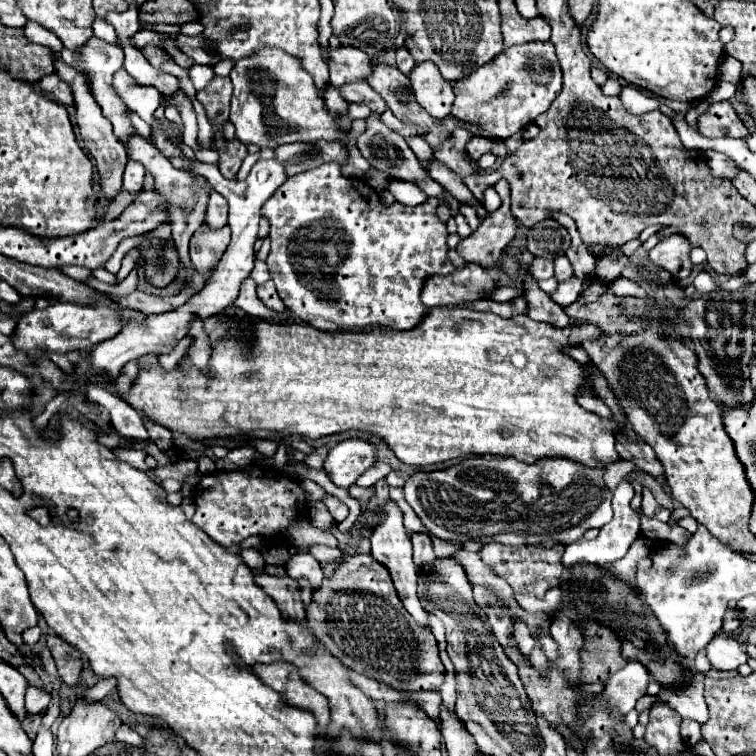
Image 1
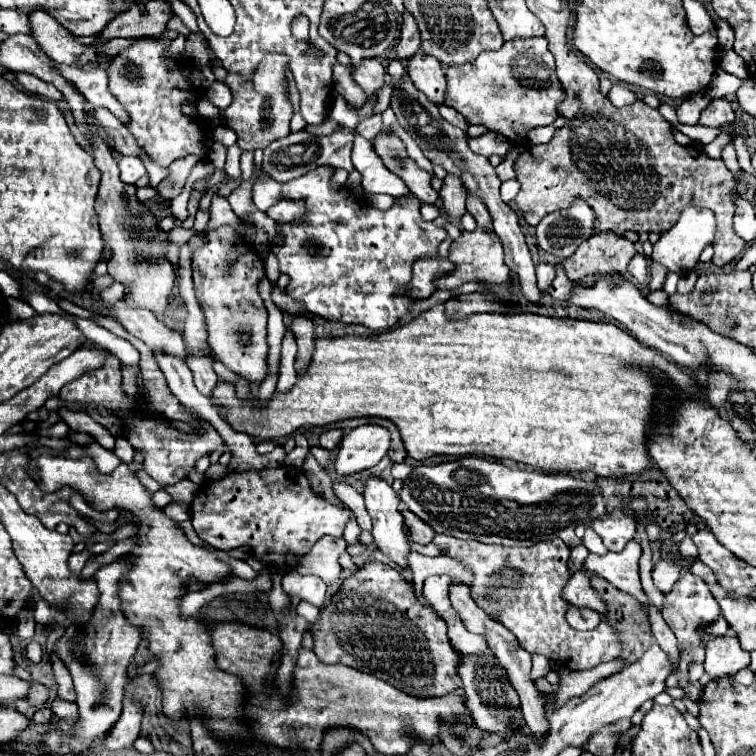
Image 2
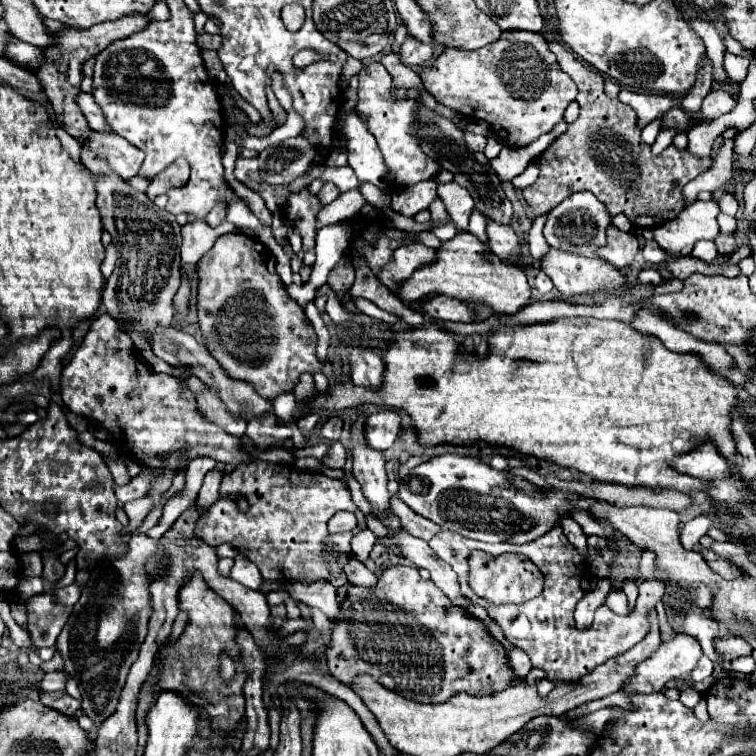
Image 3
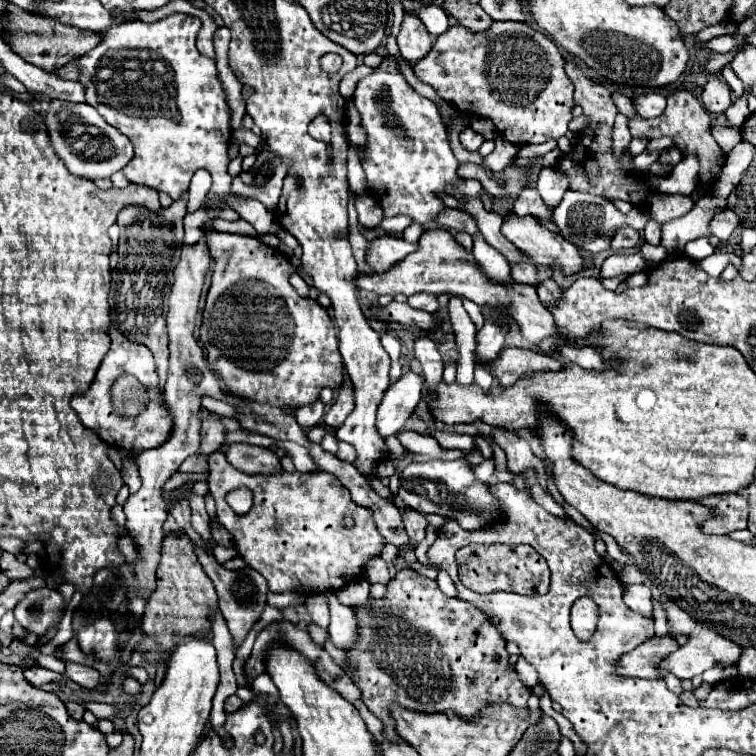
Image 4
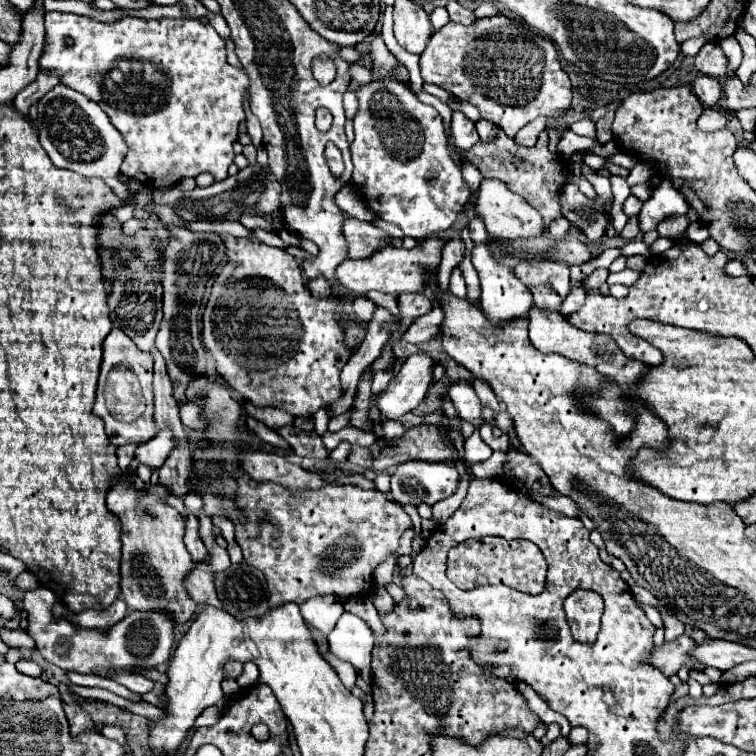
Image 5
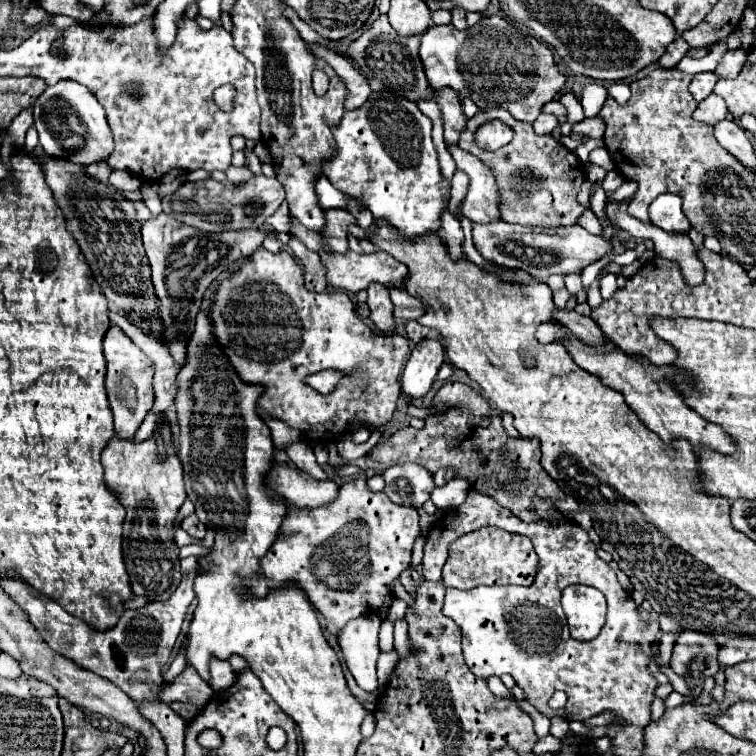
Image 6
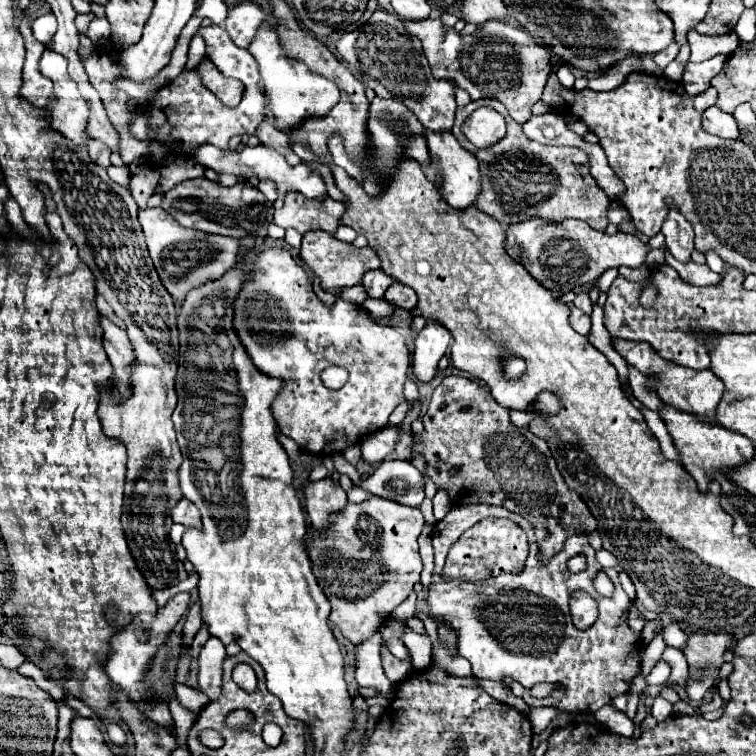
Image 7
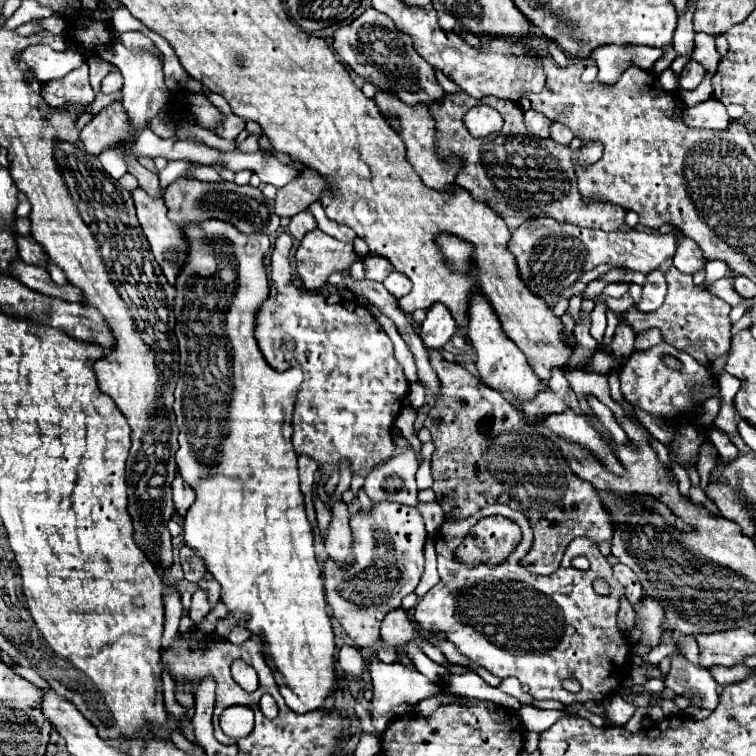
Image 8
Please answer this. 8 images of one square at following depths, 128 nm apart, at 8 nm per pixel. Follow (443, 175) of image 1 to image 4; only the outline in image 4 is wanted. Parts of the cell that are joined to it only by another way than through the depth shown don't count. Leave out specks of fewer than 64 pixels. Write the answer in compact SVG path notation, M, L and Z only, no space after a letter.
M510 264L510 266L512 266L512 276L516 282L538 286L538 272L532 264Z

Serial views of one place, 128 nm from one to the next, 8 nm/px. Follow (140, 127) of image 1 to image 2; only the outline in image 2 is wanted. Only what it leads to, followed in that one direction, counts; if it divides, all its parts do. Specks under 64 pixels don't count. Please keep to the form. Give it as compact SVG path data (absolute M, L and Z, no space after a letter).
M52 62L52 66L60 70L60 74L80 90L80 94L88 100L88 104L92 104L92 108L104 106L112 114L116 114L116 118L120 118L122 122L126 120L124 108L118 104L118 100L108 90L108 74L106 74L104 64L100 64L92 72L84 72L80 68L74 68L68 64L56 64L56 62Z

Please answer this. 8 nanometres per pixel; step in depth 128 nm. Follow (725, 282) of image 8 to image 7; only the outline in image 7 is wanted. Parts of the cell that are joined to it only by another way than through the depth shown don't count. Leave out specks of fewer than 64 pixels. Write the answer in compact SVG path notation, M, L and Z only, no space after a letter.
M670 252L666 254L666 262L672 264L672 266L678 270L678 274L680 274L686 282L690 282L690 284L696 284L696 286L720 284L720 274L712 272L708 266L698 266L698 264L694 264L694 262L680 264L680 262L676 262L676 260L670 256Z

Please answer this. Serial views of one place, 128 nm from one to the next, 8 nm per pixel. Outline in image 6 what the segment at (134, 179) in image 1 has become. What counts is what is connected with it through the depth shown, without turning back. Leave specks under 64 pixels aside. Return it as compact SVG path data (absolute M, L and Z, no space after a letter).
M62 80L52 88L46 88L46 92L40 96L40 100L34 102L32 108L34 126L40 134L40 146L48 156L64 156L80 164L108 160L114 148L112 132L108 128L104 108L88 92L88 88L76 84L74 80Z

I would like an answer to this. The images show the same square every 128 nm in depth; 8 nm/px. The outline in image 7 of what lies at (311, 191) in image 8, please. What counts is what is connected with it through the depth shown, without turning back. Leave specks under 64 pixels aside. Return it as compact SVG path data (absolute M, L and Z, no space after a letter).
M288 192L280 210L274 212L274 222L284 228L296 228L300 234L308 230L326 230L334 234L338 218L344 214L344 204L326 196L324 200L308 200L300 192Z

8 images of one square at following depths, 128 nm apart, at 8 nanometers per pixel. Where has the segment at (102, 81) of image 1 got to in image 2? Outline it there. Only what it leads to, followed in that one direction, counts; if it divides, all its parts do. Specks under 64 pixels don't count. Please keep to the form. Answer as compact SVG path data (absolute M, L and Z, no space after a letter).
M32 10L28 14L28 22L32 38L54 62L64 62L70 66L84 66L86 62L96 62L100 50L96 46L76 42L66 28L62 28L52 16L48 16L48 12Z

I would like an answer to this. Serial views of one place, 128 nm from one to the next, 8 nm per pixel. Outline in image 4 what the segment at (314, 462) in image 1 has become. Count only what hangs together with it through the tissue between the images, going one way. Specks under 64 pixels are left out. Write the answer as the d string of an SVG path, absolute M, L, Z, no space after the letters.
M346 374L344 376L344 384L338 390L338 398L330 406L330 410L326 412L324 422L328 426L332 426L332 428L338 428L346 420L346 416L352 412L352 408L354 408L354 392L352 392L352 382L348 380L348 374Z

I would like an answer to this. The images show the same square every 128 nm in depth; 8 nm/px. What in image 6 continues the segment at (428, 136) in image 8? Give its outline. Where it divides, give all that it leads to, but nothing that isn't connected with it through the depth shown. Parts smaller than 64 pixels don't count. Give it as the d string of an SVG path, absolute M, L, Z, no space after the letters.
M448 144L448 152L452 154L456 168L466 172L470 178L468 192L460 204L460 210L466 218L472 222L488 224L496 218L500 218L498 212L498 186L494 182L492 170L476 160L470 152L464 152L458 148L458 144Z

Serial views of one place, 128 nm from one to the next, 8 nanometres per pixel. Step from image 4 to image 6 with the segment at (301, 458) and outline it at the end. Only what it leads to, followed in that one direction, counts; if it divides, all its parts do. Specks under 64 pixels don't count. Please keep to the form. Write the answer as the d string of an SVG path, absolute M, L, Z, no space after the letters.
M109 312L108 315L110 321L125 332L132 342L154 362L154 368L156 368L156 376L153 377L152 382L154 404L134 436L134 442L140 443L152 435L160 412L166 412L174 406L176 374L180 366L172 360L170 352L164 350L152 334L144 334L140 328L129 323L120 313Z

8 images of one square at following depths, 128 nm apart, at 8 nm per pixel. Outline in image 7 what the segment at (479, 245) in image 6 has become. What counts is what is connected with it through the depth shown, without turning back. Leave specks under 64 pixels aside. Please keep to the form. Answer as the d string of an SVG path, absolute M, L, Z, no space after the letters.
M530 218L506 228L506 250L544 288L554 294L568 294L580 284L594 282L608 268L640 268L646 262L650 246L634 234L598 232L582 220L568 218L552 224L540 218Z

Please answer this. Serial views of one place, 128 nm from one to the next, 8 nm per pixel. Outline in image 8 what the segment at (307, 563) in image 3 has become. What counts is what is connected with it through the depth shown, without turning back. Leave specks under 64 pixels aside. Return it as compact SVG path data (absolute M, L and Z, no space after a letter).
M392 502L374 504L368 514L354 514L350 528L354 534L356 564L342 570L328 560L324 566L324 588L334 618L342 624L352 642L360 650L366 650L380 640L382 618L390 610L400 608L400 600L418 586L424 574L424 544L428 532L416 508Z

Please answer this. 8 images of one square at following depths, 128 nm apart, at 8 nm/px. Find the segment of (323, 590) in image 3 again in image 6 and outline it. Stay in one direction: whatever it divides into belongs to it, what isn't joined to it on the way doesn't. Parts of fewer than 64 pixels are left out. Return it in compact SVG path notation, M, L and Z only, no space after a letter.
M378 614L362 616L356 620L350 620L338 634L338 642L344 652L348 670L358 682L358 686L366 692L378 689L377 660L380 654L380 648L378 648L380 624L382 624L382 618Z

